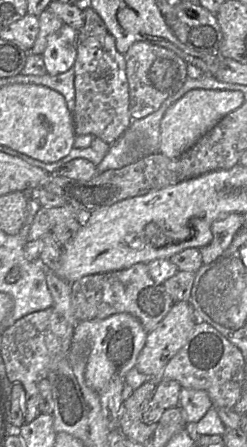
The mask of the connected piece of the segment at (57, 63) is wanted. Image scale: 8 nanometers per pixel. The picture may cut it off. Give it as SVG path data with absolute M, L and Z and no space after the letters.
M63 24L50 35L42 57L47 74L56 76L73 67L77 54L78 31Z

